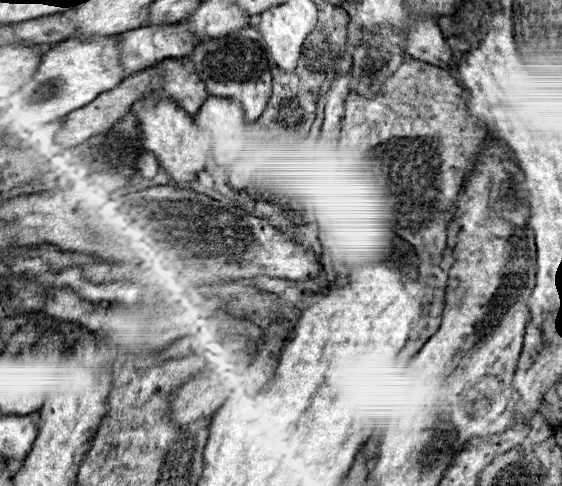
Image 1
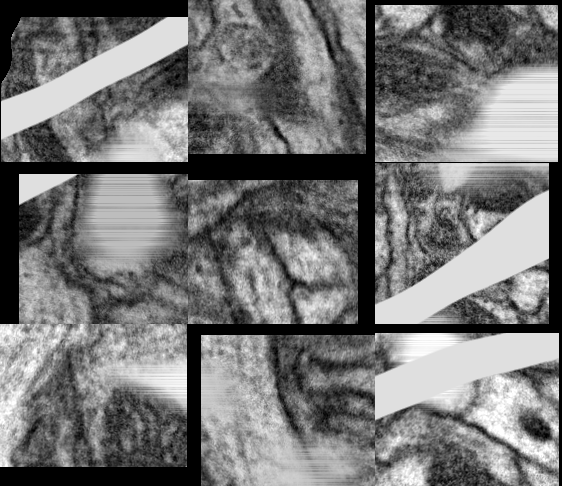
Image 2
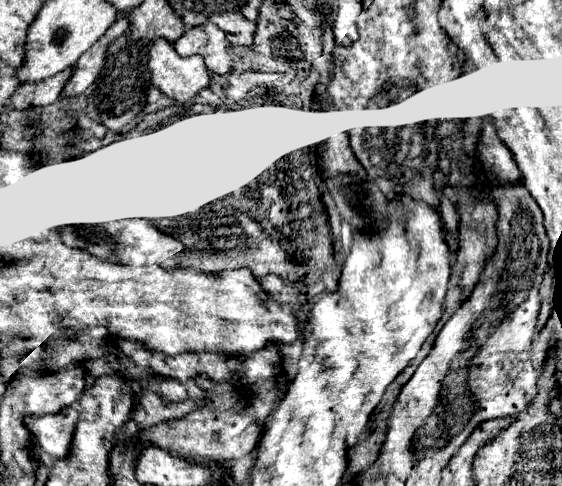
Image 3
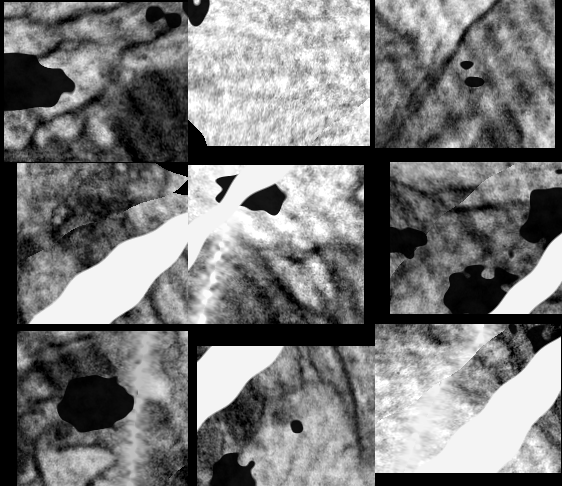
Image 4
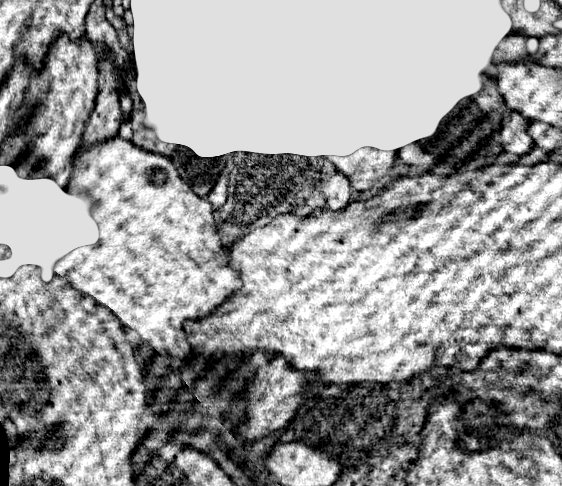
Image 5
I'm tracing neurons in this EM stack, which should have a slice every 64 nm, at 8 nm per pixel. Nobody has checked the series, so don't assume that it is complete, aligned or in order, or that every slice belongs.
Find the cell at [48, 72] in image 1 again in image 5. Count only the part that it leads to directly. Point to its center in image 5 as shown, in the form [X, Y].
[541, 94]

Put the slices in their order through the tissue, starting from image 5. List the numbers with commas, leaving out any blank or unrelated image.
5, 4, 3, 2, 1

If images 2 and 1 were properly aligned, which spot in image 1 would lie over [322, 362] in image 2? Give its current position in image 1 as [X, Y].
[232, 337]

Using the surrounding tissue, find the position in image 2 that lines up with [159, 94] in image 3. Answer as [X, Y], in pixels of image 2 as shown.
[428, 29]

